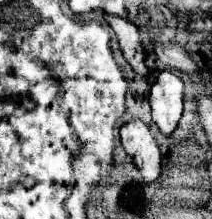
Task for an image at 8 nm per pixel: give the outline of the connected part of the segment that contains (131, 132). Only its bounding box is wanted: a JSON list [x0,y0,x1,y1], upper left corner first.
[120,118,162,182]

